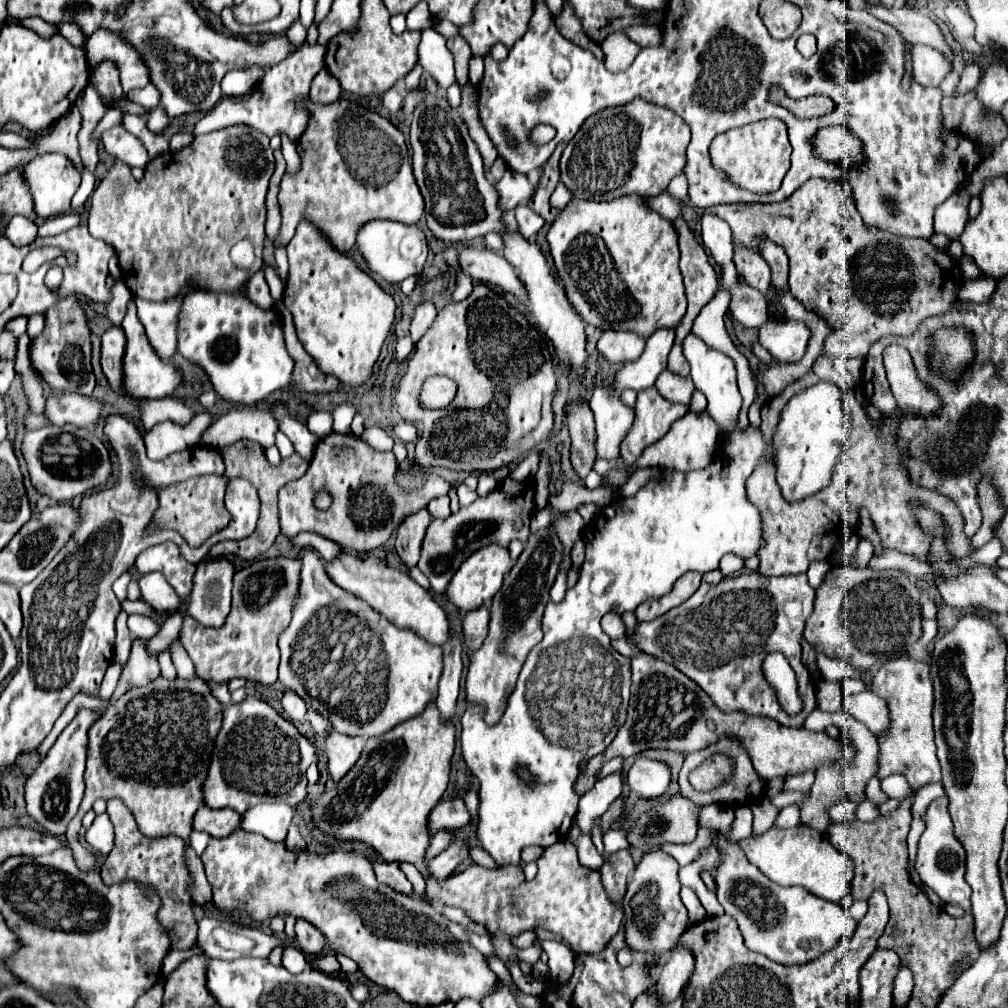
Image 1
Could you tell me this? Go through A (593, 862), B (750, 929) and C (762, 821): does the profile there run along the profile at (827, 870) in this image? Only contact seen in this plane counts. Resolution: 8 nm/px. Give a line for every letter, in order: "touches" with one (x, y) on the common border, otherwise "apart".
A: apart
B: touches (783, 885)
C: touches (761, 834)

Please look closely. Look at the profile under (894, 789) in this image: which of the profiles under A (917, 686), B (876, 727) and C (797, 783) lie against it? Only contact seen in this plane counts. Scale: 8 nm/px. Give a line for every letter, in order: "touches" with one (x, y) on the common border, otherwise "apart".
A: touches (904, 778)
B: apart
C: apart

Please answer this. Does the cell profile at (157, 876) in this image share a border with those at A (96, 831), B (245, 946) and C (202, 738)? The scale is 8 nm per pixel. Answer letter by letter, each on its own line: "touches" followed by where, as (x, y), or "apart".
A: touches (114, 835)
B: touches (196, 931)
C: touches (137, 824)

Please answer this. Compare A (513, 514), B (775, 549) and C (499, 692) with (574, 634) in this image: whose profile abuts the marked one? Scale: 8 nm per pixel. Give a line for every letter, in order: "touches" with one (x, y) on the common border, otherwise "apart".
A: apart
B: touches (757, 507)
C: touches (517, 676)

